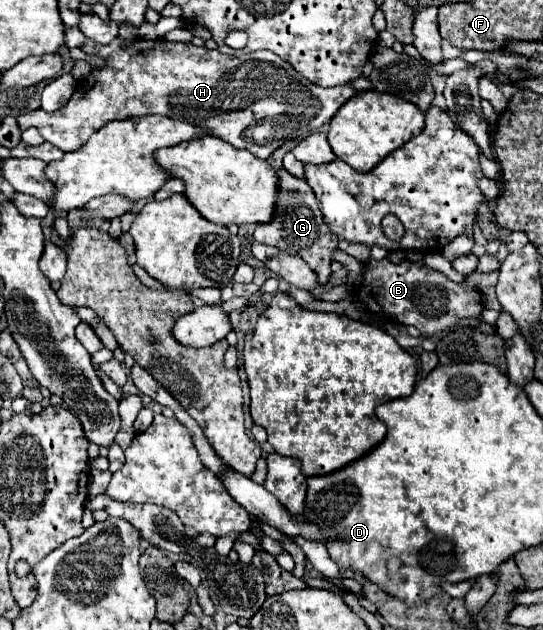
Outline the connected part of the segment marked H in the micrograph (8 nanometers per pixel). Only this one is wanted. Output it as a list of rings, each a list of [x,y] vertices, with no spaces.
[[[115,36],[111,44],[97,44],[93,40],[87,40],[81,50],[87,56],[97,56],[105,64],[91,68],[91,74],[79,82],[77,90],[69,98],[69,102],[59,108],[57,112],[45,112],[37,110],[33,114],[23,114],[17,118],[21,130],[27,130],[29,126],[35,126],[41,136],[59,146],[63,152],[73,152],[81,148],[89,136],[105,126],[111,120],[125,120],[133,116],[147,116],[147,114],[159,114],[169,116],[173,120],[187,120],[191,124],[201,126],[211,136],[217,136],[235,148],[245,148],[253,156],[265,160],[271,152],[275,152],[283,142],[287,140],[301,140],[307,134],[321,128],[325,122],[329,122],[335,112],[355,94],[351,84],[323,88],[301,74],[295,72],[289,62],[281,60],[273,52],[263,52],[263,58],[243,60],[237,56],[221,54],[219,50],[207,50],[205,46],[195,46],[191,42],[169,42],[169,40],[143,40],[137,38],[133,42],[123,40],[121,36]]]

